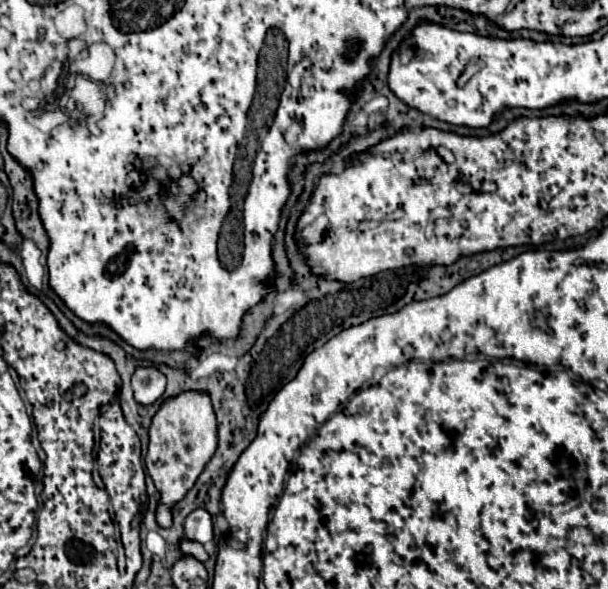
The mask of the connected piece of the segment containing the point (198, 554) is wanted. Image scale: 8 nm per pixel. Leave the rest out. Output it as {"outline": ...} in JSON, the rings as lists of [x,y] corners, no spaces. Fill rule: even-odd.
{"outline":[[[183,537],[183,539],[179,541],[179,549],[181,549],[183,555],[191,555],[191,557],[195,557],[195,559],[201,561],[201,563],[205,563],[205,561],[209,559],[209,553],[205,551],[205,547],[203,547],[201,543],[197,543],[197,541],[187,539],[187,537]]]}

